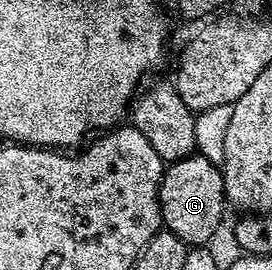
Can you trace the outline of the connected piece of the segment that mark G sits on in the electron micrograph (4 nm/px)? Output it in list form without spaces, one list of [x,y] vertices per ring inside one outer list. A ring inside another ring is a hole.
[[[200,153],[171,163],[160,181],[160,220],[168,230],[189,248],[204,248],[216,234],[226,211],[224,171]]]

